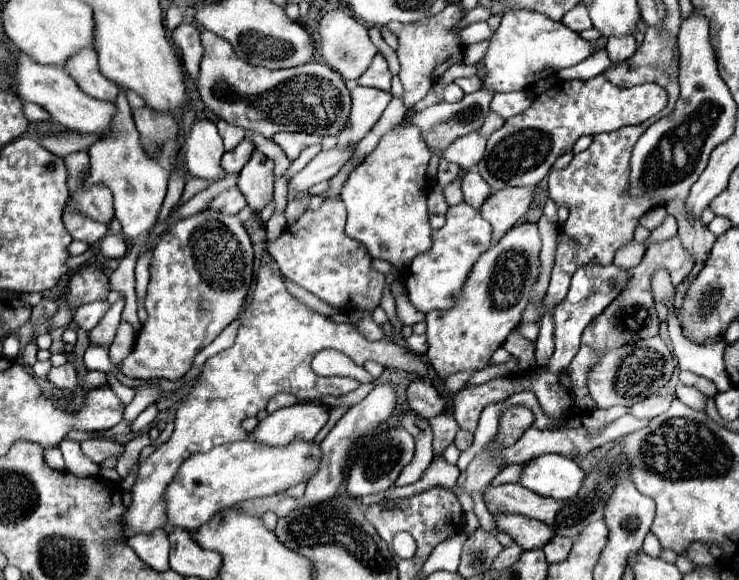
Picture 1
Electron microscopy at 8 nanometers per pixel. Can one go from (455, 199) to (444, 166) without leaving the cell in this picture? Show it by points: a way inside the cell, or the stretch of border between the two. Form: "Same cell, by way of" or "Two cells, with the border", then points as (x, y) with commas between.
Two cells, with the border (444, 190), (445, 187), (447, 187), (447, 185), (450, 185), (452, 182), (455, 182), (457, 180), (457, 177), (461, 176)

